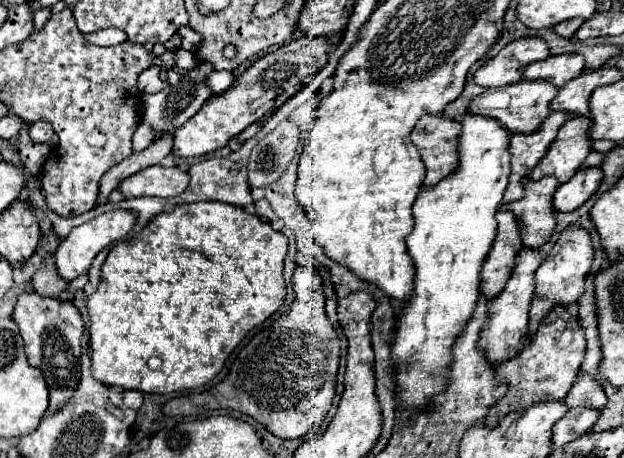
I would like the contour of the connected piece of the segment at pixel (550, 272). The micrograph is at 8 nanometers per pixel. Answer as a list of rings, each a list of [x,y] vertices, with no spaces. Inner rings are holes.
[[[572,224],[560,232],[556,244],[552,246],[552,252],[546,256],[546,260],[536,270],[536,290],[534,290],[534,300],[532,300],[532,308],[530,308],[530,322],[528,322],[530,336],[536,332],[540,320],[550,312],[552,306],[556,306],[556,304],[568,306],[570,302],[578,302],[578,298],[584,292],[584,278],[592,268],[592,260],[594,260],[592,238],[586,228]]]

